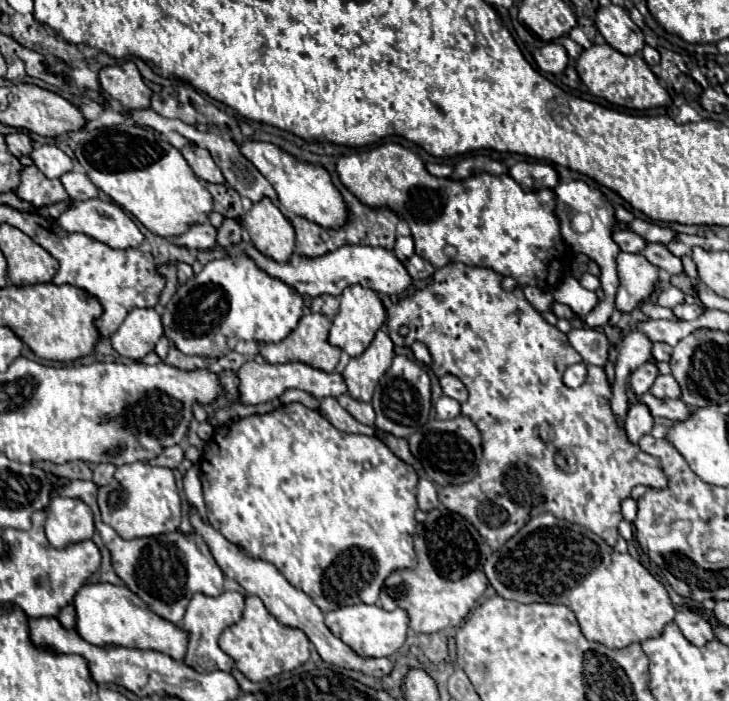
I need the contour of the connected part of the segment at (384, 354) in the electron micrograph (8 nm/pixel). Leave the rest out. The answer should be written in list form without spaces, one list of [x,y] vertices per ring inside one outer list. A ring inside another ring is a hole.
[[[379,330],[369,348],[361,356],[351,358],[343,370],[343,380],[347,384],[349,396],[359,402],[371,402],[373,390],[385,374],[387,366],[391,366],[393,356],[395,352],[391,338]]]

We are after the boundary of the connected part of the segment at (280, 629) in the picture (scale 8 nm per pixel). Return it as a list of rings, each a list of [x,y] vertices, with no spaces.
[[[245,596],[245,610],[239,620],[239,624],[227,628],[221,638],[219,646],[223,652],[227,652],[237,668],[247,676],[251,682],[261,682],[271,676],[277,676],[281,672],[295,670],[297,666],[305,664],[309,660],[309,638],[295,628],[281,626],[269,610],[263,606],[259,596]]]

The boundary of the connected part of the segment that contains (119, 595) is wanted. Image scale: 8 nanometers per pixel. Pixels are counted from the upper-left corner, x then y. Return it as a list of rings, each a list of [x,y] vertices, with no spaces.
[[[85,584],[73,598],[77,614],[77,632],[83,640],[95,646],[123,646],[135,650],[155,650],[171,656],[173,660],[183,660],[187,650],[185,630],[173,626],[171,622],[159,618],[147,608],[145,602],[135,598],[127,586],[113,584]]]

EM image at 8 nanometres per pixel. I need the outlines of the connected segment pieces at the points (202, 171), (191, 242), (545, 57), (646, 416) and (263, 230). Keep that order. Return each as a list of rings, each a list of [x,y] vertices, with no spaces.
[[[185,146],[181,148],[181,154],[189,162],[197,178],[205,182],[213,182],[213,184],[225,184],[225,176],[221,174],[219,166],[213,162],[209,150],[199,148],[199,146]]]
[[[211,222],[195,224],[191,230],[181,234],[177,238],[177,244],[187,246],[187,248],[197,248],[197,250],[209,250],[217,246],[217,228]]]
[[[549,42],[543,48],[535,50],[533,58],[543,72],[551,72],[551,74],[563,72],[565,66],[567,66],[567,60],[569,60],[567,50],[561,44],[555,44],[555,42]]]
[[[641,402],[631,404],[625,420],[625,432],[631,444],[637,444],[643,434],[651,432],[651,428],[653,428],[653,416],[647,410],[647,406],[643,406]]]
[[[269,198],[253,204],[243,216],[243,228],[247,230],[251,244],[263,256],[281,264],[291,260],[295,250],[295,230]]]

